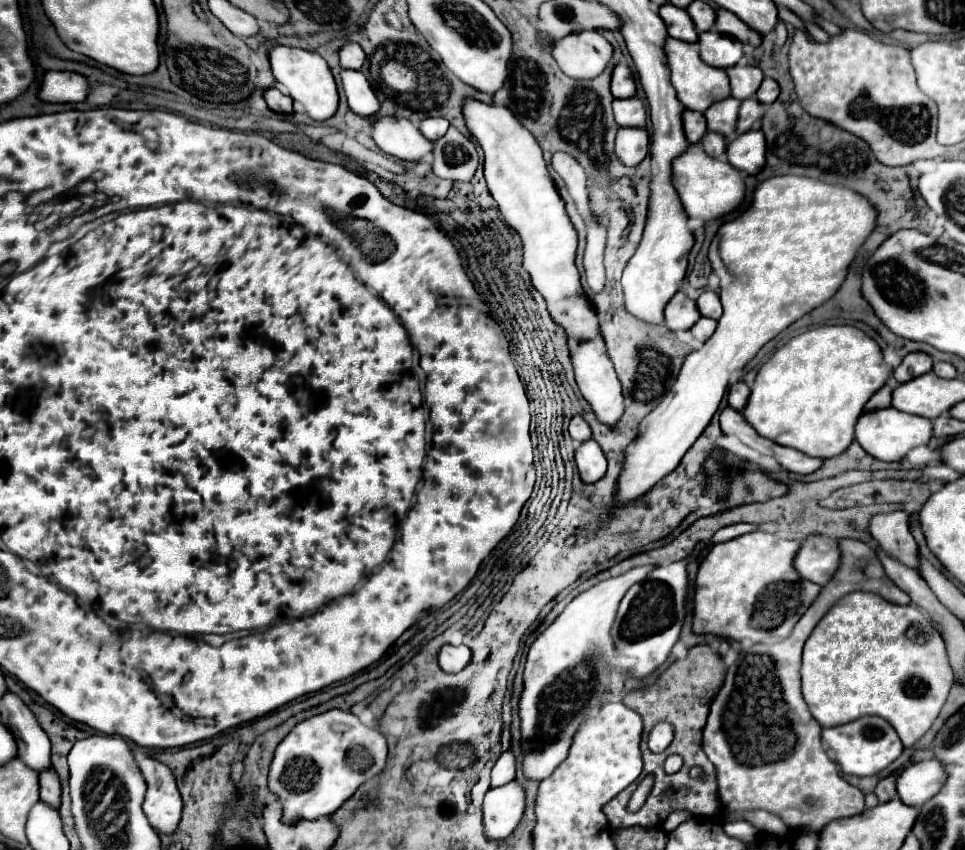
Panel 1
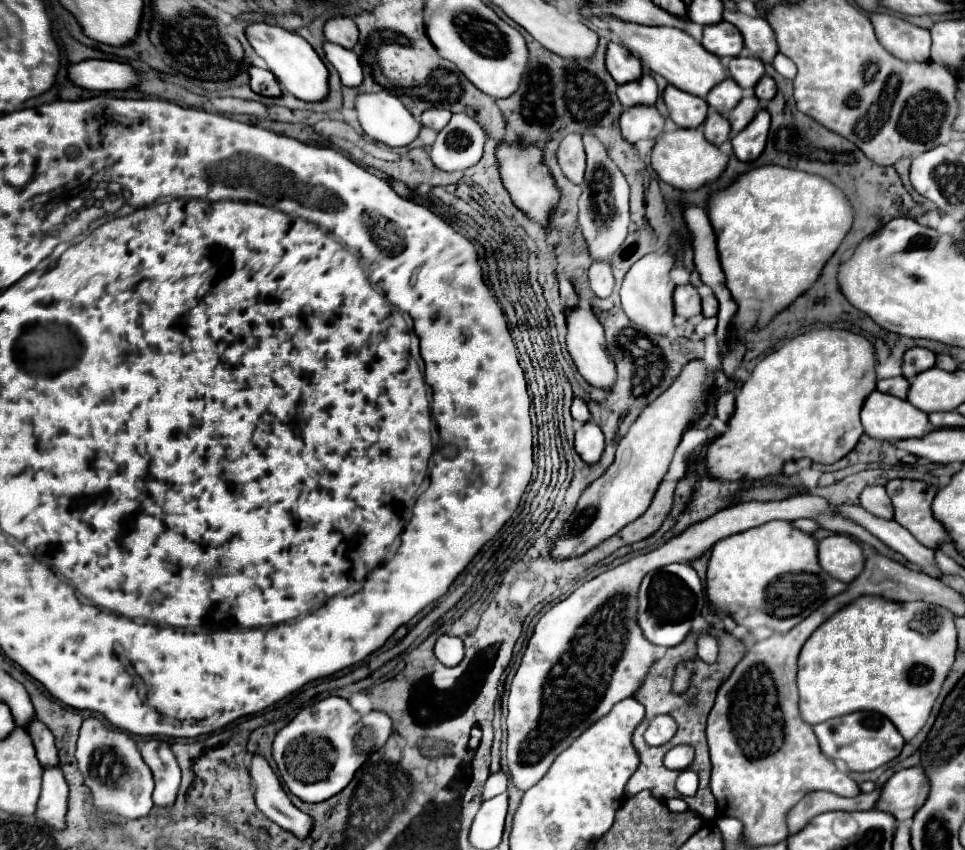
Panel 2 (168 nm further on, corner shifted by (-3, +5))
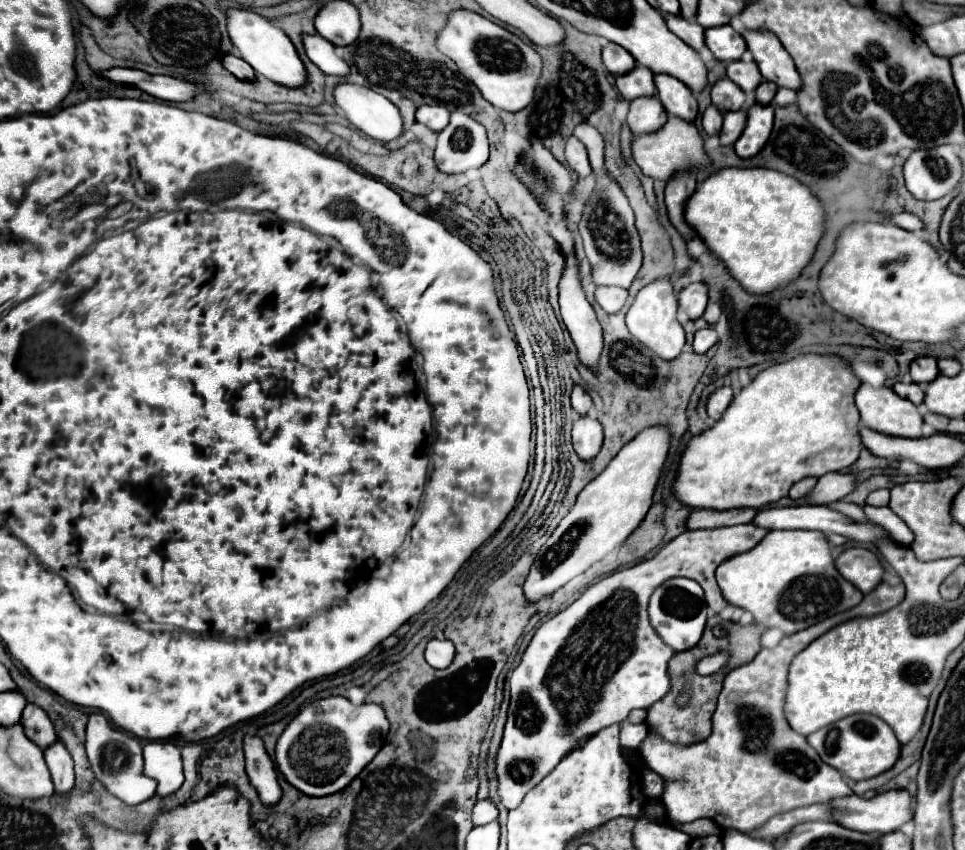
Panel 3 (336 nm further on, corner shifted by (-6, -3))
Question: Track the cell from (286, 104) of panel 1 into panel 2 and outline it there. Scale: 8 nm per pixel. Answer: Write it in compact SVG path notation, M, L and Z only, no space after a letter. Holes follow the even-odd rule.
M256 66L250 68L250 88L256 94L262 94L262 96L270 96L270 98L282 96L280 86L278 86L276 78L272 76L272 72L270 70L262 70L262 68L256 68Z

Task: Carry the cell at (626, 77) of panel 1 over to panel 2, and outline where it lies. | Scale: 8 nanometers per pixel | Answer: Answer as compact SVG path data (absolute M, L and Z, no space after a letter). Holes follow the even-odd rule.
M608 44L606 52L606 68L610 76L616 80L616 84L628 84L642 76L640 60L624 46L620 44Z

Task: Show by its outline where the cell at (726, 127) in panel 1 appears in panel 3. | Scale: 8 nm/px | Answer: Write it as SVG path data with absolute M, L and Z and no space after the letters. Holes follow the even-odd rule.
M721 78L711 86L711 100L719 108L719 112L741 110L745 104L745 94L741 92L741 88L737 88L737 84Z

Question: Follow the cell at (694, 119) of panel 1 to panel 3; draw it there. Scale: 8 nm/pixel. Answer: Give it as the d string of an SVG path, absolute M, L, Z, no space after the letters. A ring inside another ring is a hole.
M655 74L655 86L657 86L657 96L661 104L665 106L667 112L681 116L683 120L695 120L697 116L697 98L689 88L667 74Z

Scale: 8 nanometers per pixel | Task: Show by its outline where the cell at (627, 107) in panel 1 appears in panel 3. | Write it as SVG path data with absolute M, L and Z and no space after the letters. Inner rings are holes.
M635 66L631 72L617 76L615 86L621 92L625 100L633 100L637 96L651 96L655 94L655 84L653 84L653 72L645 66Z

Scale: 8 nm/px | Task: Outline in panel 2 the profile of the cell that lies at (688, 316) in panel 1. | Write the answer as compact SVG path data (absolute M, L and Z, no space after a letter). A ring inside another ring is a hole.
M686 284L686 286L678 286L674 290L674 312L676 316L682 318L694 318L700 316L700 294L694 286Z

